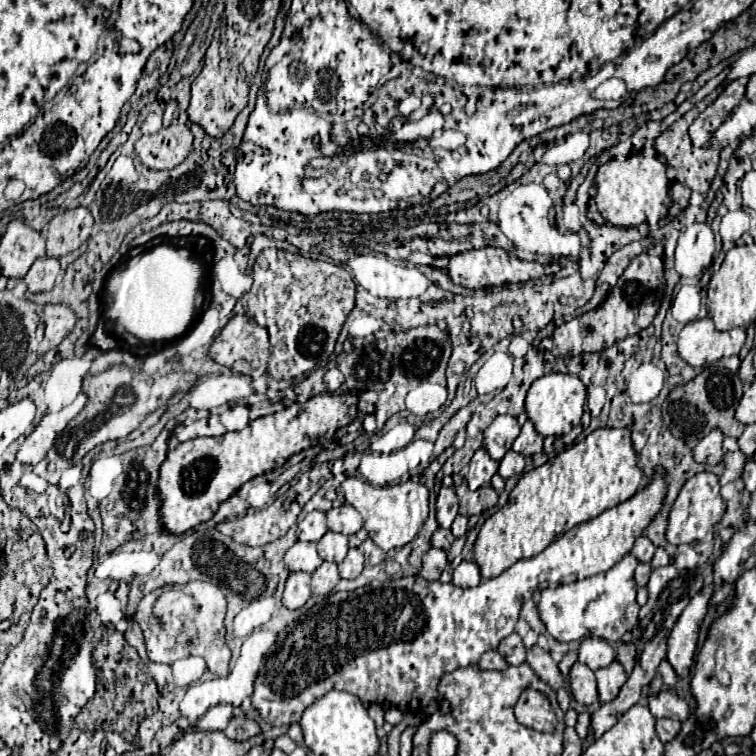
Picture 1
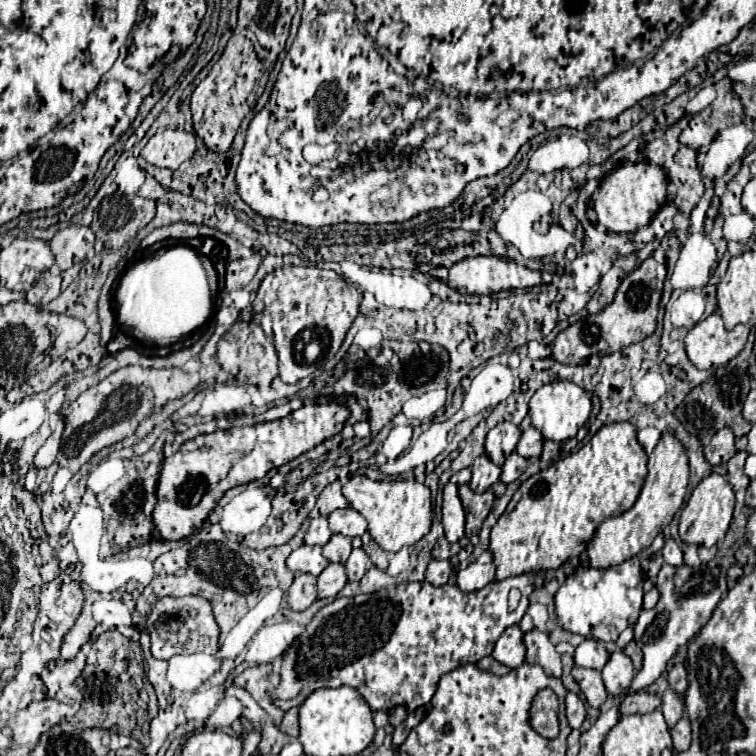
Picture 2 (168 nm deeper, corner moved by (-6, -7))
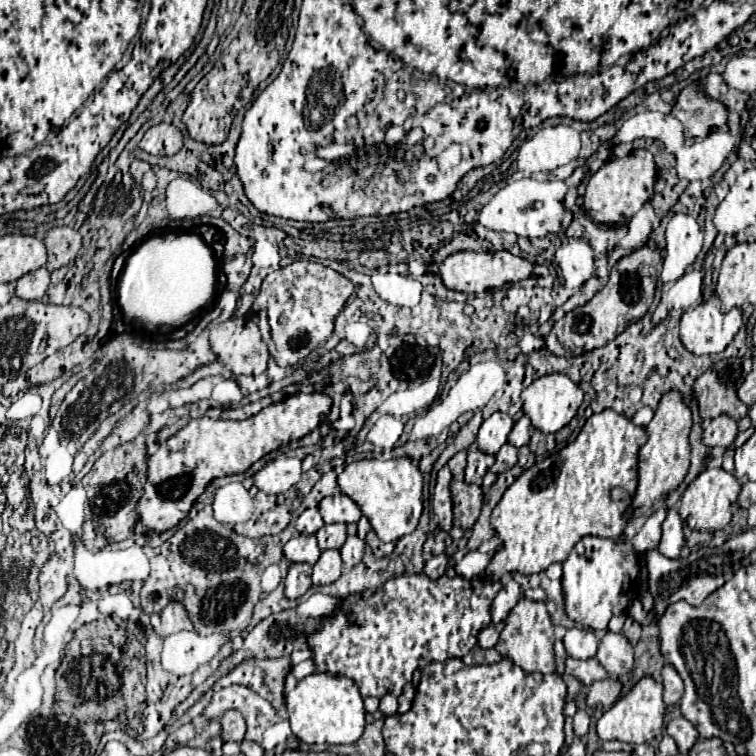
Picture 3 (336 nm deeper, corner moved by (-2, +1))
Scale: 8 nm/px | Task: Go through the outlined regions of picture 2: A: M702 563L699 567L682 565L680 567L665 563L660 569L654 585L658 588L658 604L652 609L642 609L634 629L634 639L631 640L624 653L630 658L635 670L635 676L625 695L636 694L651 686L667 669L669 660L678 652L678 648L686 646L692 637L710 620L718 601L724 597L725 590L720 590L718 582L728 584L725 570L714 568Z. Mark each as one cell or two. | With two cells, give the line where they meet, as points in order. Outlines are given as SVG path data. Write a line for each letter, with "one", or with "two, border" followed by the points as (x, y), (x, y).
A: two, border (634, 639), (642, 653), (642, 664), (636, 673)

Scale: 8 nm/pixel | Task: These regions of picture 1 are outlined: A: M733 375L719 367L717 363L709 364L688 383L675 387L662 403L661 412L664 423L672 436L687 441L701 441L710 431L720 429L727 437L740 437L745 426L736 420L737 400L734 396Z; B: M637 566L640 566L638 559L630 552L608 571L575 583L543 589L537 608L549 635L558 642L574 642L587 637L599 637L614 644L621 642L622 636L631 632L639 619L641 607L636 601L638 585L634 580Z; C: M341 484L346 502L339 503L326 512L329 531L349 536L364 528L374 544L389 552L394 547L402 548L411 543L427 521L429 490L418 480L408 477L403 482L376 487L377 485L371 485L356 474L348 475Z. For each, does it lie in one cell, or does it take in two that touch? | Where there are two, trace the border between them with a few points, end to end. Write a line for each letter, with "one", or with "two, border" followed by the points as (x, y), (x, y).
A: one
B: one
C: two, border (346, 502), (362, 518), (363, 527)

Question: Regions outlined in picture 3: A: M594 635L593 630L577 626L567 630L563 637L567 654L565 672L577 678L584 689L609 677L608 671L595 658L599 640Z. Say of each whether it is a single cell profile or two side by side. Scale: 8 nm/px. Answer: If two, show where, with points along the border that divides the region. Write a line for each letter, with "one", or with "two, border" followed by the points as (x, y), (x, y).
A: two, border (567, 657), (577, 659), (594, 657)

